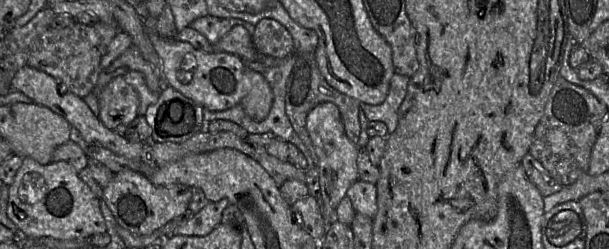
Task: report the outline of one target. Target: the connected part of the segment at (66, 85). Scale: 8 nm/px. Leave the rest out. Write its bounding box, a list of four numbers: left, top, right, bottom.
[26,21,119,98]

